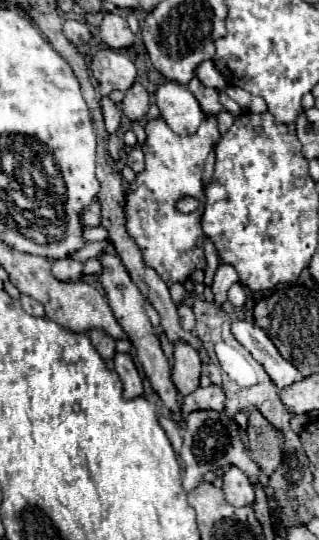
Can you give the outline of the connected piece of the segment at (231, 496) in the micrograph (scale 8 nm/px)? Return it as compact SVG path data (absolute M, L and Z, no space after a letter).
M230 467L224 473L224 495L226 495L226 501L234 507L254 505L254 499L256 499L252 483L238 467Z

